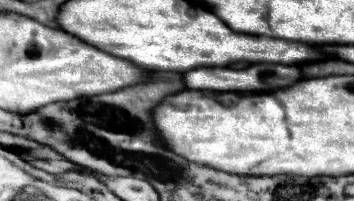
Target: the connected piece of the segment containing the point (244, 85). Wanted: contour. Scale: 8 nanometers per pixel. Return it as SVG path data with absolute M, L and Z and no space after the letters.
M250 64L248 68L234 70L234 68L194 68L182 76L186 88L192 90L210 90L210 92L270 92L276 88L292 86L300 80L298 66L284 66L284 64Z

